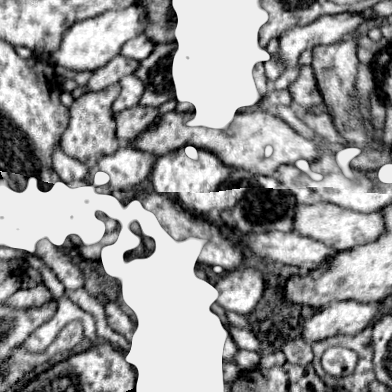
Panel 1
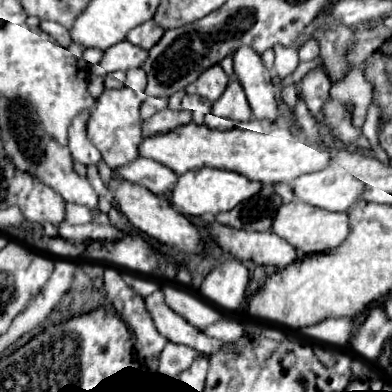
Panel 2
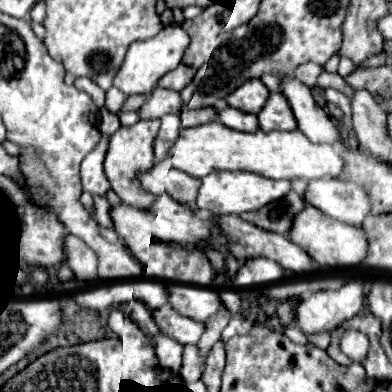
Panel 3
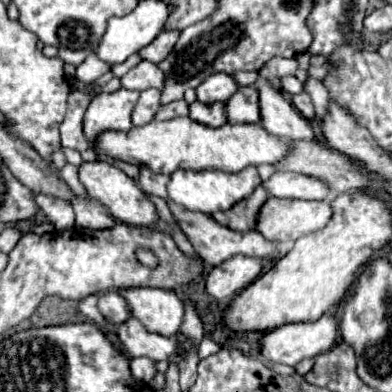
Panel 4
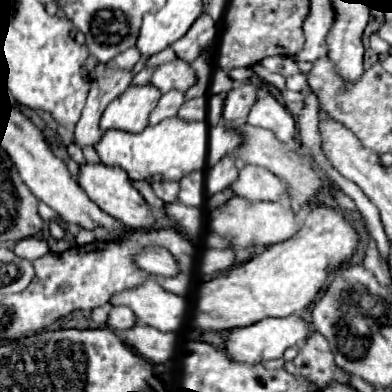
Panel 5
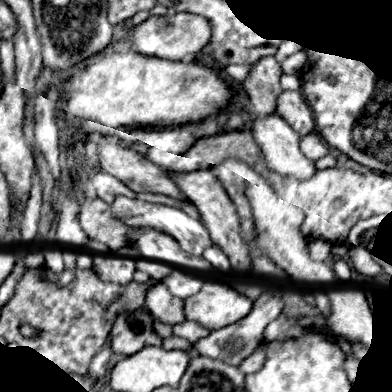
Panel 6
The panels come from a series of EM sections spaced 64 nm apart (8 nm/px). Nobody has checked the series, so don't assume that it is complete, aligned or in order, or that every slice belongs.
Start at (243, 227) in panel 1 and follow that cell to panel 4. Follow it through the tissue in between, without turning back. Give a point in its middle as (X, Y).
(243, 218)

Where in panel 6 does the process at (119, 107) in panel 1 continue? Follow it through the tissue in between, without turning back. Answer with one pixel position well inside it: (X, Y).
(182, 285)

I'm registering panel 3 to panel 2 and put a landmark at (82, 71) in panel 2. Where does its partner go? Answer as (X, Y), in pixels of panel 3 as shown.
(94, 115)

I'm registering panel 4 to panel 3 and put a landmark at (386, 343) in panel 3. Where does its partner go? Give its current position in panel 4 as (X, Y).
(365, 372)

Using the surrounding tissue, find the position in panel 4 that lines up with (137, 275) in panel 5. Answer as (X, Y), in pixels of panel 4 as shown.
(125, 267)

